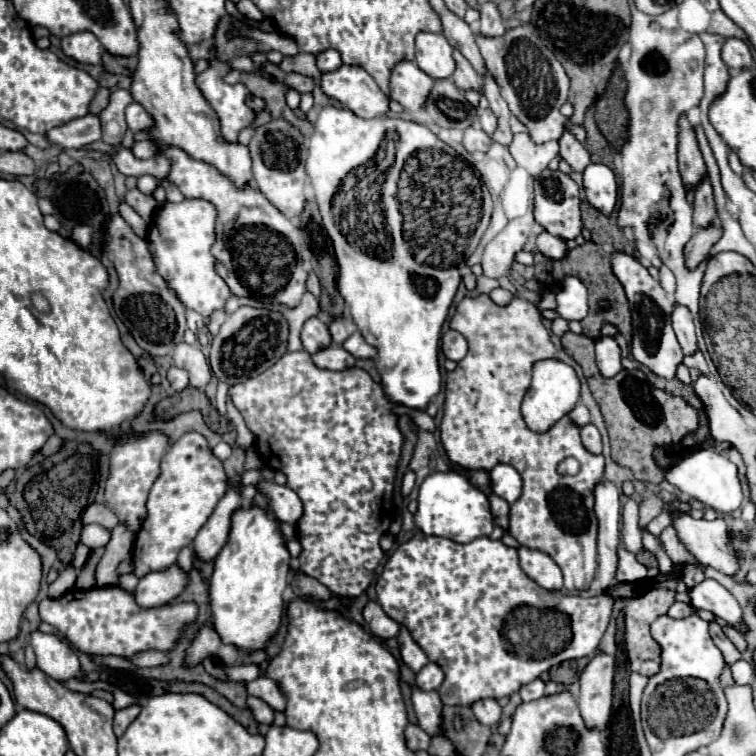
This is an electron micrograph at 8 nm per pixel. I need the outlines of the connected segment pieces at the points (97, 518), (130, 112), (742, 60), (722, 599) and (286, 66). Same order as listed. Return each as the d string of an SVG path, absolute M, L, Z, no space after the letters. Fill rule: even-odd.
M93 502L93 504L89 504L87 506L87 510L83 512L83 524L101 524L101 526L105 526L105 528L115 528L115 524L119 522L119 518L117 518L117 514L111 510L111 508L107 508L105 504L97 504L97 502Z
M133 102L127 106L127 124L133 132L141 132L141 130L147 130L151 126L151 118L141 104Z
M725 38L725 44L721 48L721 58L733 70L741 70L741 66L751 64L749 46L739 38Z
M703 580L687 590L691 604L695 608L703 608L713 612L717 618L725 620L729 626L741 630L743 614L739 608L739 602L733 598L733 594L723 588L717 580Z
M299 52L295 56L283 58L283 62L279 64L279 68L285 70L285 72L299 72L299 74L311 76L315 80L321 76L321 72L315 66L315 56L313 54L305 54L305 52Z

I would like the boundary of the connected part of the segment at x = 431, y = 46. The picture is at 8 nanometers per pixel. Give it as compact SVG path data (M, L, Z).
M419 32L415 38L415 50L417 50L417 66L429 74L431 78L449 78L455 70L455 62L451 58L453 46L447 42L443 34L433 32Z

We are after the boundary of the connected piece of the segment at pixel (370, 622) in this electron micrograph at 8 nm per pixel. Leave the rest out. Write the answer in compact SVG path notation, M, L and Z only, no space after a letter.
M367 602L367 606L363 608L363 618L365 618L369 630L371 630L375 636L383 638L383 640L393 638L393 636L397 636L397 632L399 632L399 624L393 622L393 620L383 612L383 608L381 608L377 602Z

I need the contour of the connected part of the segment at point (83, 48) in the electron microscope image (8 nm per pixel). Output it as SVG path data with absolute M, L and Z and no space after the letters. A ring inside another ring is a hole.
M79 32L79 34L65 36L61 40L61 48L65 56L77 60L79 64L99 64L101 54L103 54L99 40L91 32Z

